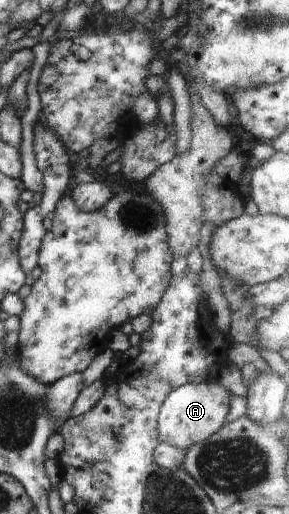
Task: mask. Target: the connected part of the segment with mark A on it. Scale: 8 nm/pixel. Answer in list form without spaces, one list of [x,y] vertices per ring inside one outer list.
[[[218,381],[199,385],[185,383],[173,389],[160,407],[157,419],[157,437],[160,442],[153,451],[153,461],[163,469],[175,471],[183,468],[183,460],[189,447],[205,441],[221,429],[229,413],[229,399],[231,394]]]

